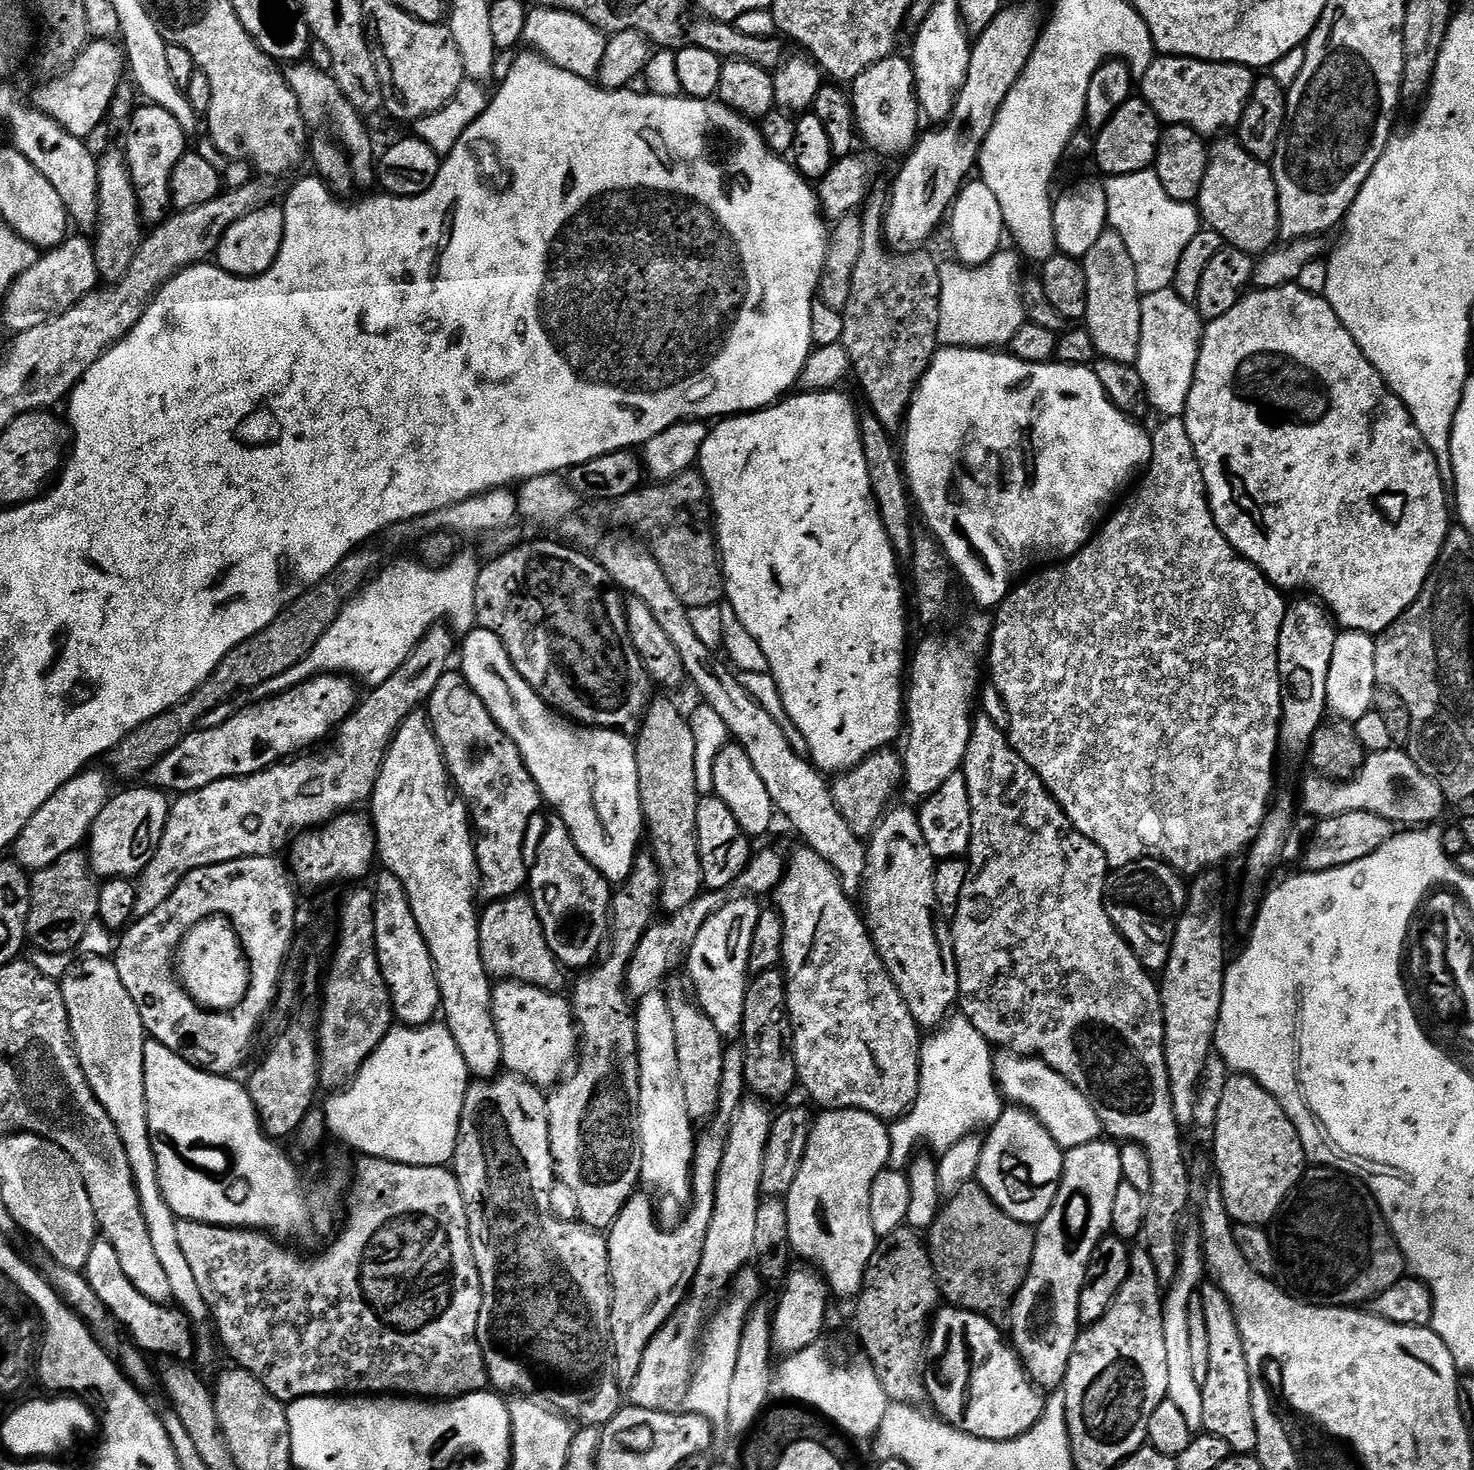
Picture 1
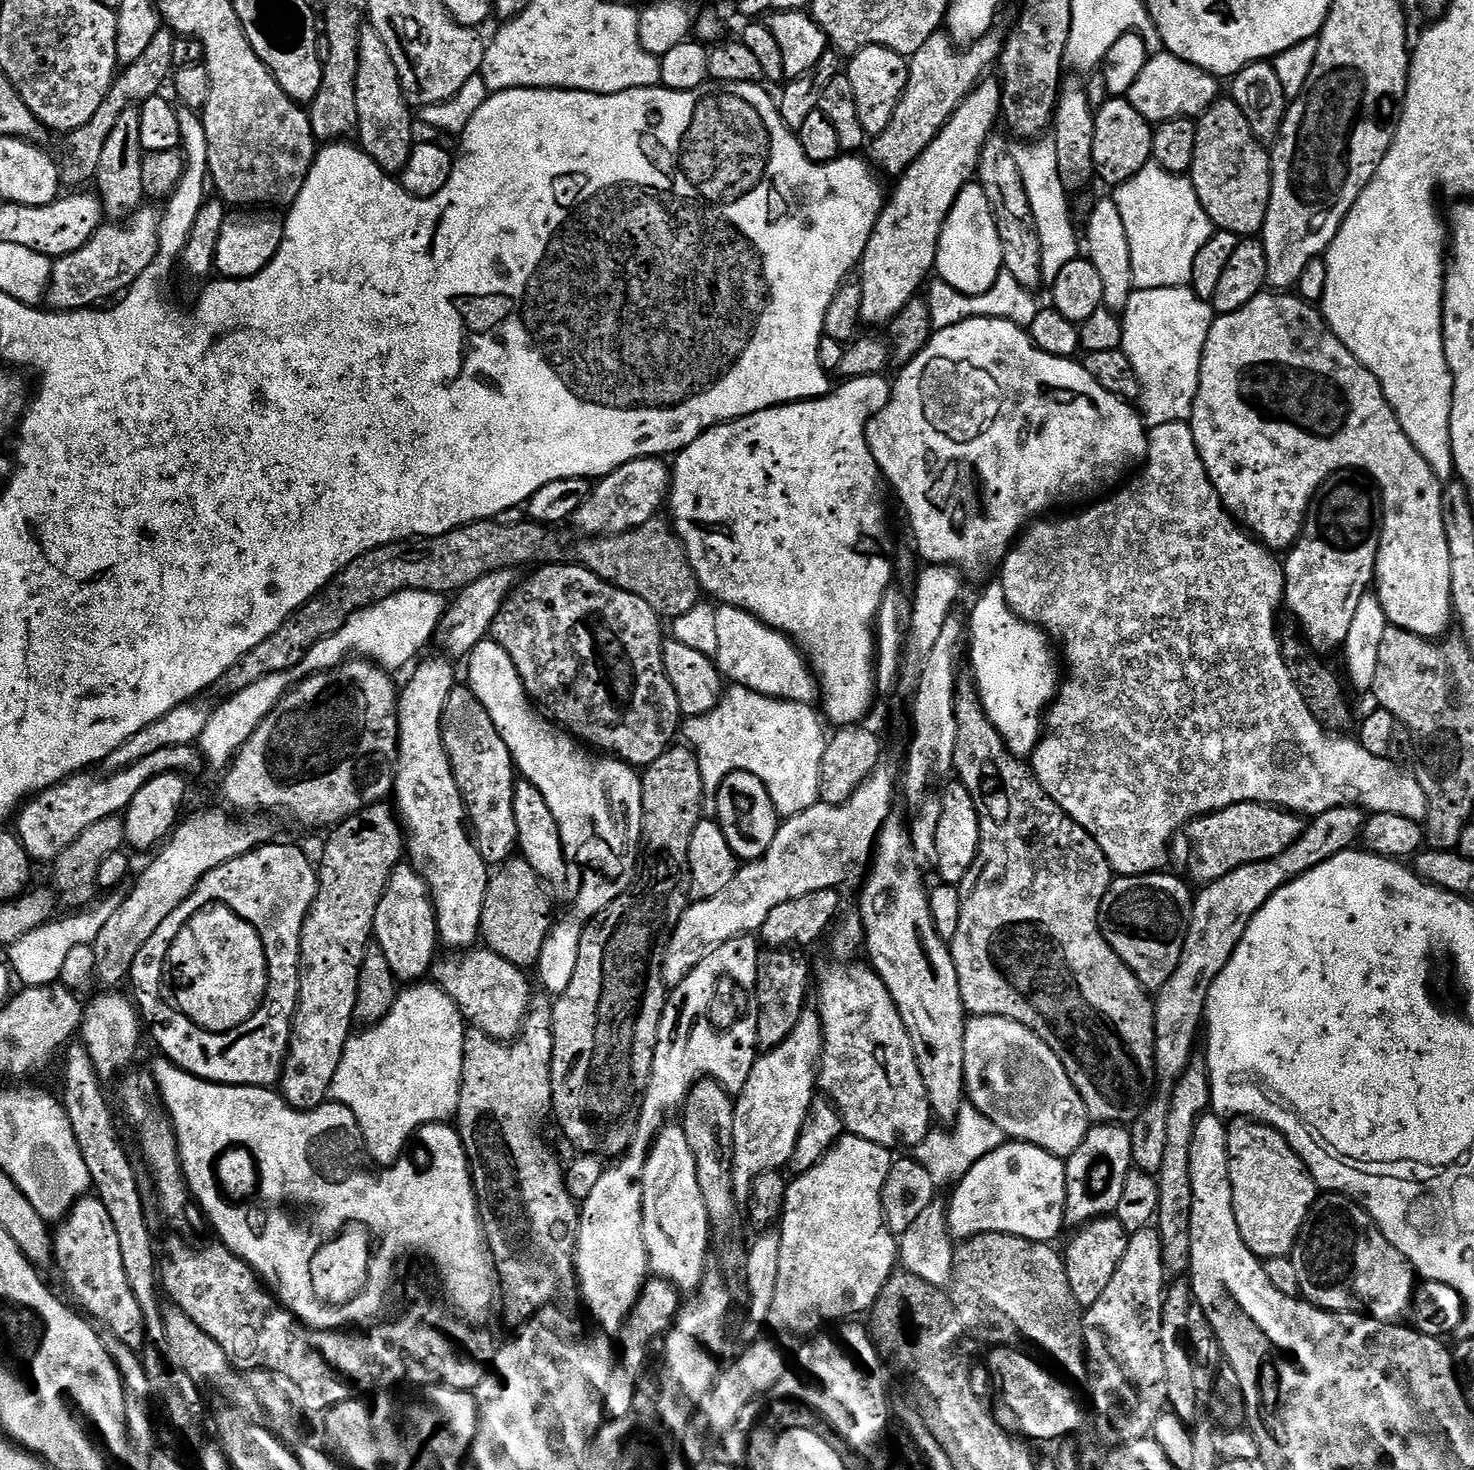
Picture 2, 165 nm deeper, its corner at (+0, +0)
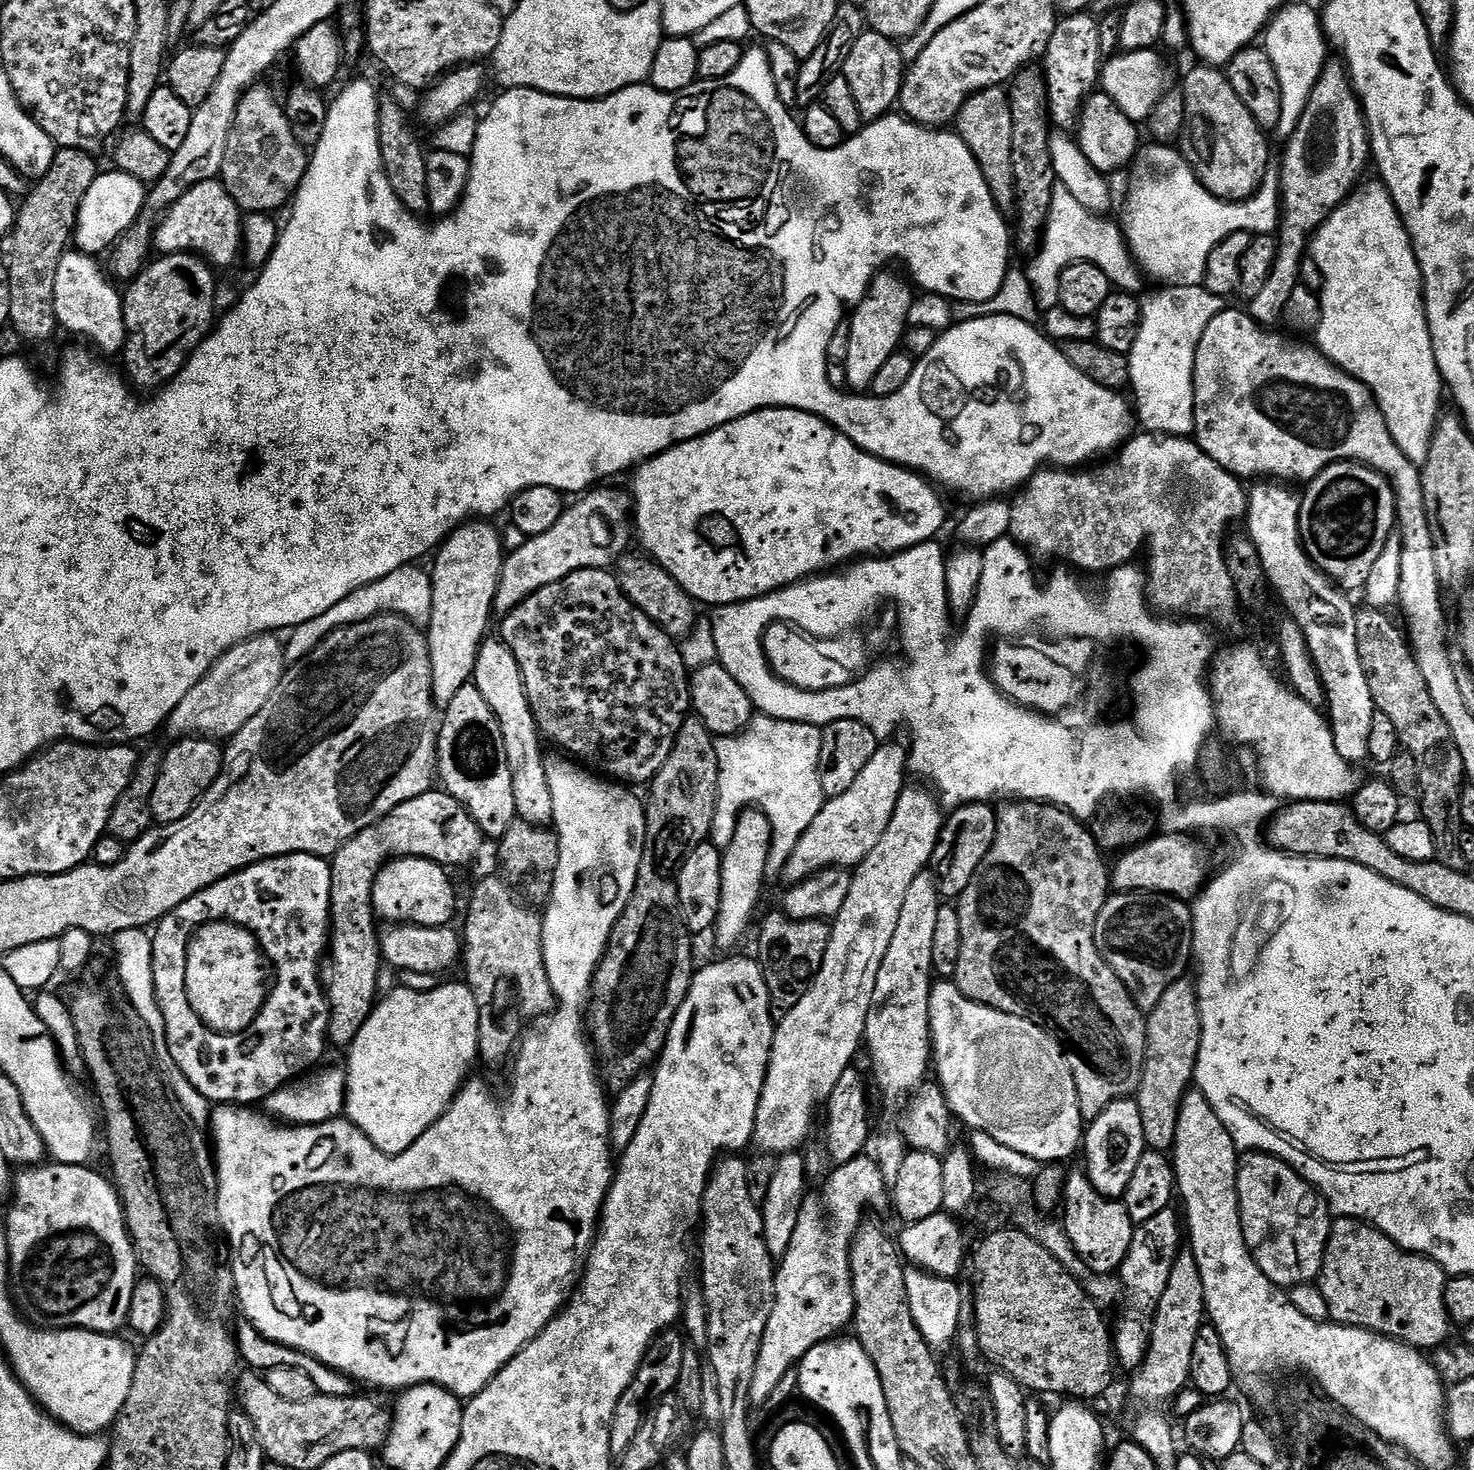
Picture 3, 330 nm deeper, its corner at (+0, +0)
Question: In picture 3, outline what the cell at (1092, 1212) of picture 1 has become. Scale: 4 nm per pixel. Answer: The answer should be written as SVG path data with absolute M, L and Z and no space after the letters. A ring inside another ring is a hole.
M1135 1099L1115 1100L1098 1118L1087 1125L1082 1141L1082 1156L1088 1159L1086 1171L1092 1189L1112 1200L1120 1200L1138 1166L1138 1158L1146 1150L1142 1134L1142 1114L1138 1114Z

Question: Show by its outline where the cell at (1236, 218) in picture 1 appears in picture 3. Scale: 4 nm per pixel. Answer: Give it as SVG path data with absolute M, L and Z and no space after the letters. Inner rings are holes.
M1196 66L1188 72L1182 91L1186 102L1186 122L1182 133L1182 151L1184 159L1192 168L1192 173L1200 179L1200 184L1210 194L1220 200L1250 200L1257 194L1264 175L1268 172L1268 142L1265 129L1254 122L1254 114L1242 106L1242 98L1234 94L1234 86L1230 86L1227 75L1216 66Z

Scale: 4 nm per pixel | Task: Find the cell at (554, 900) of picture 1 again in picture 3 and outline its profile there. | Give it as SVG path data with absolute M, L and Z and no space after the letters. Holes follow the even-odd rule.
M485 639L480 646L474 682L482 698L490 702L490 710L494 710L502 726L502 738L506 742L506 754L510 762L510 778L514 778L514 806L517 817L531 824L548 826L552 824L554 814L554 794L550 794L550 782L546 782L546 749L543 748L545 745L542 743L540 727L536 724L528 701L518 658L514 658L503 639L492 639Z

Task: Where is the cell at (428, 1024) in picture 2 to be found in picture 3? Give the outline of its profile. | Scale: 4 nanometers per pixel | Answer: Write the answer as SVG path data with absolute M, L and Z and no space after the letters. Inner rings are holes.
M437 983L434 990L419 992L403 986L397 986L387 993L388 996L379 1001L372 1009L370 1018L358 1030L354 1042L347 1049L348 1094L344 1102L344 1112L378 1151L385 1156L402 1154L434 1122L442 1118L442 1114L451 1106L456 1095L469 1079L468 1071L472 1063L477 1063L480 1043L478 1042L478 1022L480 1007L467 983Z

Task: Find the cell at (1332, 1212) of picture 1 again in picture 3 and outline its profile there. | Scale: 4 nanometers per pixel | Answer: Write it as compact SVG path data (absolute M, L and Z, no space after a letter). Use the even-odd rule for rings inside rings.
M1336 1216L1326 1242L1318 1287L1335 1323L1365 1328L1390 1340L1401 1340L1411 1348L1435 1350L1447 1341L1444 1339L1450 1329L1444 1297L1448 1279L1438 1262L1406 1251L1367 1220Z

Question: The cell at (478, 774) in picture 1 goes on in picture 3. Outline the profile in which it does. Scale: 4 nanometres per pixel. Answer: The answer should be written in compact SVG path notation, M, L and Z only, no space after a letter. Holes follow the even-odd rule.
M475 682L462 686L462 690L458 690L458 694L454 694L454 698L443 709L436 766L439 783L444 783L441 784L443 791L462 802L485 837L499 838L510 830L510 822L518 817L506 742L502 738L502 726L494 710L490 710L490 702L482 698Z

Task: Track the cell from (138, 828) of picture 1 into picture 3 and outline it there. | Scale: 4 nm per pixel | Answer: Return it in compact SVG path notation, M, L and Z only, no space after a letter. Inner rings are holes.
M190 736L175 741L176 745L167 753L163 753L160 762L158 786L154 788L152 799L152 818L157 825L173 824L186 814L190 814L193 806L201 800L209 786L220 777L224 769L225 749L220 748L215 739L206 736Z

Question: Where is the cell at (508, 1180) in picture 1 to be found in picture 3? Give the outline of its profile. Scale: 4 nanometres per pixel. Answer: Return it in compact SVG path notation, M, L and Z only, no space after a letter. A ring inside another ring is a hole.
M495 875L477 882L476 889L468 900L468 913L464 916L464 928L462 927L462 964L464 960L464 972L468 975L466 983L480 1007L478 1056L488 1064L500 1064L508 1055L509 1059L529 1025L549 1015L557 1005L550 978L546 974L544 922L541 913L535 907L521 902L508 887L503 875Z

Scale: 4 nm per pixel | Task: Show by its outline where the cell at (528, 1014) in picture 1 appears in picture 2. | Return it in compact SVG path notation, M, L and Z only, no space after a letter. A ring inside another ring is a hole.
M483 946L473 947L461 956L464 956L461 960L441 959L435 965L434 976L439 987L456 1003L471 1027L490 1034L495 1040L515 1040L534 1003L532 984L524 977L527 976L525 969L506 962L506 958Z

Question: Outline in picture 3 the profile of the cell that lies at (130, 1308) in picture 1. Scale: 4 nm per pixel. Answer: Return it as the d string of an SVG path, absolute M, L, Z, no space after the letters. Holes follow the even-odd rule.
M55 1162L24 1166L15 1173L7 1205L8 1282L17 1309L37 1328L82 1328L85 1332L116 1334L127 1325L138 1279L138 1257L124 1223L120 1194L113 1181L104 1176L92 1166Z

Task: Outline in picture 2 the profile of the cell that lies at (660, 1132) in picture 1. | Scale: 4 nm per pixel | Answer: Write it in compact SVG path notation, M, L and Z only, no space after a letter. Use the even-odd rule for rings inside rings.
M669 1123L667 1126L661 1128L659 1134L656 1135L656 1140L653 1142L651 1150L648 1151L646 1166L640 1179L642 1182L642 1242L646 1242L646 1254L648 1255L648 1267L651 1275L661 1280L668 1280L681 1294L693 1294L699 1290L704 1274L710 1268L710 1263L708 1263L708 1243L712 1240L714 1229L708 1223L706 1198L702 1198L702 1190L698 1187L698 1166L694 1166L694 1154L690 1151L690 1142L686 1142L686 1134L679 1123L671 1124Z

